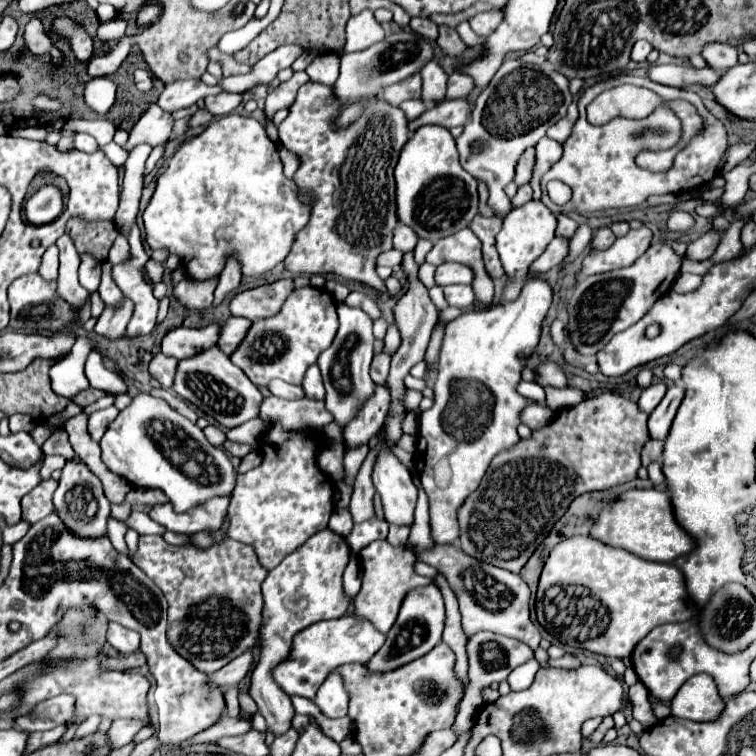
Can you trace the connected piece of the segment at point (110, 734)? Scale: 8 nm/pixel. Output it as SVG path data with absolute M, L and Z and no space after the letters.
M115 719L111 727L107 729L107 747L113 751L115 747L123 747L131 743L133 735L143 727L141 721L127 721L127 719Z

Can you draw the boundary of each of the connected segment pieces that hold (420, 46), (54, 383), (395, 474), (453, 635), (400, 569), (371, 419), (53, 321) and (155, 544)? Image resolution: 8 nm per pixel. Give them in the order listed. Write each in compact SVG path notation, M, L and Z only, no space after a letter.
M401 31L401 33L393 33L387 35L383 41L371 45L369 49L361 51L361 53L351 53L351 55L343 55L341 57L341 75L337 79L337 83L333 85L335 95L345 101L349 97L357 99L361 95L377 95L385 85L397 83L417 71L423 69L423 65L427 65L433 57L433 45L419 37L413 31Z
M77 337L69 357L61 359L59 363L55 363L51 367L51 371L49 371L51 389L57 395L73 397L75 393L89 387L89 381L87 381L87 377L83 373L83 367L85 367L85 359L87 359L91 349L93 349L93 339Z
M393 453L379 455L373 469L373 483L383 501L385 521L399 527L411 527L417 487L413 485L409 471Z
M437 573L433 583L441 589L443 599L445 599L445 607L447 607L447 621L445 621L445 631L443 631L443 641L451 647L451 651L455 653L457 661L455 661L455 677L461 681L463 687L467 687L467 651L465 651L465 643L467 637L461 629L461 613L457 607L457 599L455 593L451 591L447 579L443 579L443 573Z
M375 541L367 547L363 547L359 551L361 563L363 563L363 585L361 591L357 593L355 601L353 601L353 617L359 619L367 619L377 631L387 633L391 629L391 625L397 619L399 613L399 605L405 597L405 593L413 587L421 587L421 585L429 585L431 579L429 577L421 577L413 571L413 561L415 555L409 549L401 549L401 547L391 547L385 541Z
M375 385L375 391L367 403L359 409L359 415L351 419L345 427L345 443L347 445L361 445L367 443L371 437L375 437L375 431L379 431L385 415L389 409L389 391L383 385Z
M29 273L19 277L9 287L9 303L11 303L11 327L15 331L33 333L33 331L61 331L71 321L71 307L55 295L55 283L47 283L39 273Z
M141 535L139 547L133 553L133 563L143 569L147 577L157 583L169 603L169 623L167 623L167 641L183 659L187 659L195 669L203 673L215 673L225 667L229 661L249 651L259 641L261 613L263 613L263 595L261 583L267 577L267 569L259 565L255 549L233 539L225 539L221 545L209 549L199 549L193 545L177 547L163 541L159 535Z

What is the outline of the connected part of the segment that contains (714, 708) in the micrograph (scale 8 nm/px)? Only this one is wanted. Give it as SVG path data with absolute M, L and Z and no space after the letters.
M707 673L693 675L683 683L671 701L671 713L689 721L715 721L723 713L725 701L721 699L715 681Z

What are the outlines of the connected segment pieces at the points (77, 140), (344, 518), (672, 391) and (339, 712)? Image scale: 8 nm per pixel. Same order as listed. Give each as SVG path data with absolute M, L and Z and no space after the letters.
M77 133L73 137L73 143L75 143L75 149L79 149L83 153L95 153L99 149L97 141L91 135L85 135L85 133Z
M335 509L329 521L329 529L341 537L347 537L351 533L351 513L349 509Z
M673 385L667 389L663 401L657 405L657 409L649 415L647 427L649 427L649 437L655 441L663 441L669 435L671 423L677 415L677 409L685 397L685 387L683 385Z
M329 675L325 679L325 683L319 687L317 697L315 697L315 705L321 709L321 713L325 717L337 719L337 717L345 717L347 715L347 691L343 687L343 681L339 675Z

